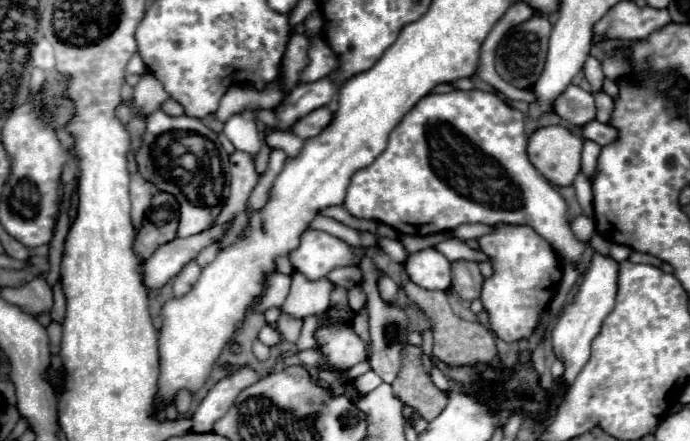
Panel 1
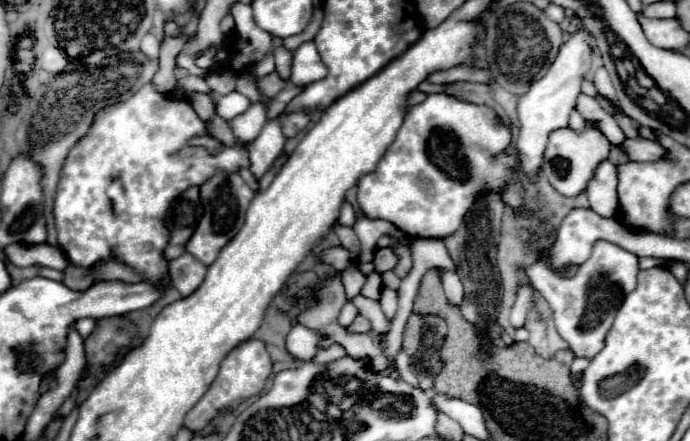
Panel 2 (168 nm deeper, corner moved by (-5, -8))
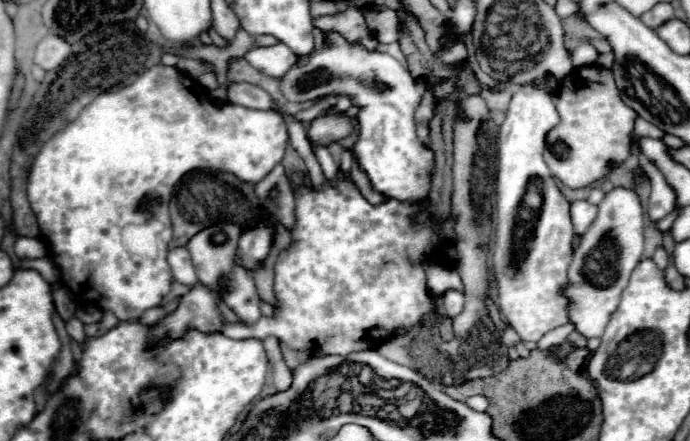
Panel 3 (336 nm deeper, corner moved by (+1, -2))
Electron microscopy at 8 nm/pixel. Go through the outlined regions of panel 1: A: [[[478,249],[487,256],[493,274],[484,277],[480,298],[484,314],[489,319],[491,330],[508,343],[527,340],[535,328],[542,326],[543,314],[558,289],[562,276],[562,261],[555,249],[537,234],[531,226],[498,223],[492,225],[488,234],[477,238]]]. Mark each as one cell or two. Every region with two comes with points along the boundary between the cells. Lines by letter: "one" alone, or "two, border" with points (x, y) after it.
A: one

